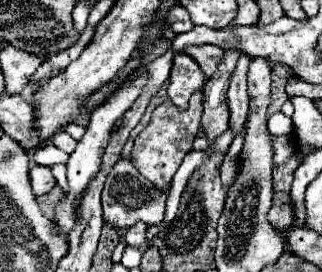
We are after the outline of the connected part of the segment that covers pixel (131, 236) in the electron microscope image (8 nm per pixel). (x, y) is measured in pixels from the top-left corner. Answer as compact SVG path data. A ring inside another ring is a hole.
M134 224L132 228L126 230L126 236L124 236L126 244L128 246L140 246L140 248L144 248L146 246L144 232L146 232L146 224Z

